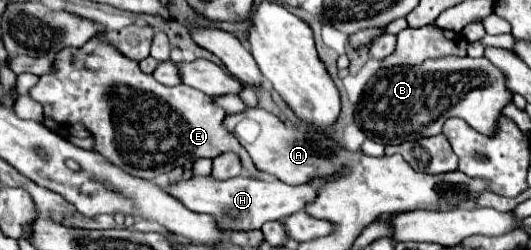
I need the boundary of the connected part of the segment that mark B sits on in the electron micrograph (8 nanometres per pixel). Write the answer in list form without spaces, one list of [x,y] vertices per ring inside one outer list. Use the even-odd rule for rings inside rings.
[[[446,56],[426,60],[414,68],[380,68],[368,80],[360,96],[354,120],[370,140],[380,144],[402,144],[416,138],[436,136],[442,132],[442,124],[452,116],[466,120],[482,134],[492,134],[504,104],[510,100],[512,94],[504,86],[504,76],[490,60],[484,56]]]

